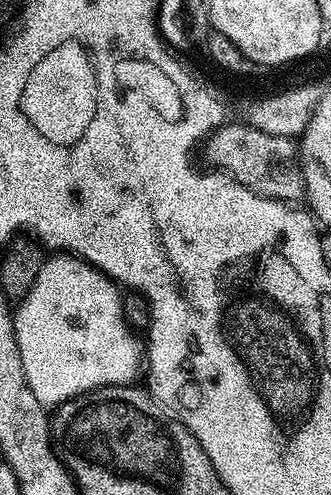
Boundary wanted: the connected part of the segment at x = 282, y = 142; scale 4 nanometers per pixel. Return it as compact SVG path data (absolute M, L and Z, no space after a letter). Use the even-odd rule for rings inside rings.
M226 122L212 134L206 147L213 162L224 168L220 170L230 174L233 180L246 186L257 196L285 202L300 202L300 199L305 199L304 170L295 139L266 134L247 122Z

